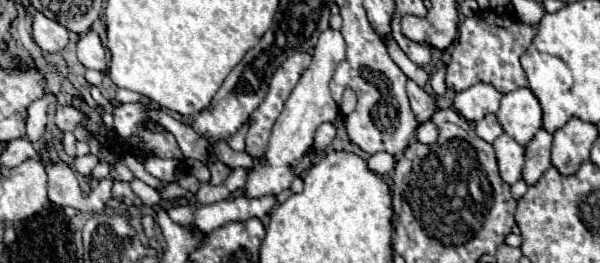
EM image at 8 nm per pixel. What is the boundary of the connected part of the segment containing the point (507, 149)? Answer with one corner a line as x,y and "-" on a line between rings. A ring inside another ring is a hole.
504,133
502,137
498,137
498,141
494,141
494,151
496,151
500,179
506,185
514,185
522,175
524,147

